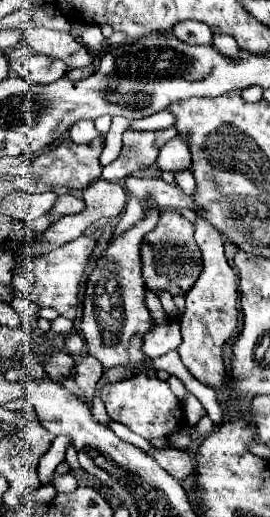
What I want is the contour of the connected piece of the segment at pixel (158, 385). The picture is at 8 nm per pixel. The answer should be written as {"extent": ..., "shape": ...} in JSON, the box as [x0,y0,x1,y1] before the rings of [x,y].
{"extent":[101,369,185,439],"shape":[[[153,369],[139,373],[127,381],[105,385],[101,389],[101,399],[103,399],[105,409],[113,421],[125,423],[133,433],[137,433],[145,439],[167,437],[169,433],[177,431],[185,423],[185,413],[183,413],[179,399],[171,393],[167,381],[157,379]]]}

